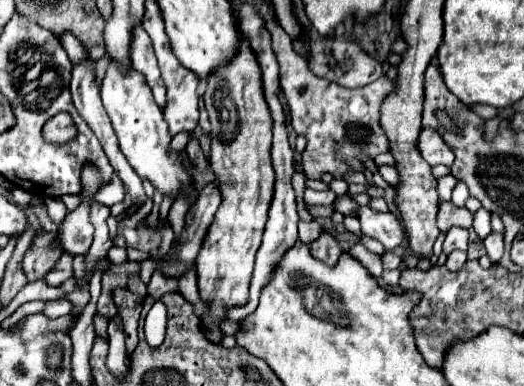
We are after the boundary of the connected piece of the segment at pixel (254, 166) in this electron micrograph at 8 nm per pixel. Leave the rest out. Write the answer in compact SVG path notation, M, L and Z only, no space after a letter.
M242 39L242 47L238 55L228 65L214 71L214 75L210 75L206 81L208 81L208 89L204 93L204 103L210 115L210 137L212 137L210 163L212 163L214 175L220 177L222 205L214 217L214 223L208 227L202 251L196 261L196 277L198 277L200 299L208 307L208 313L200 317L204 335L212 343L220 345L222 341L220 323L226 321L226 311L230 307L242 307L248 303L248 287L250 287L250 275L254 271L254 257L262 241L262 231L266 225L266 215L268 215L272 193L274 193L274 169L270 161L272 117L270 117L264 91L262 91L260 65L246 39Z

